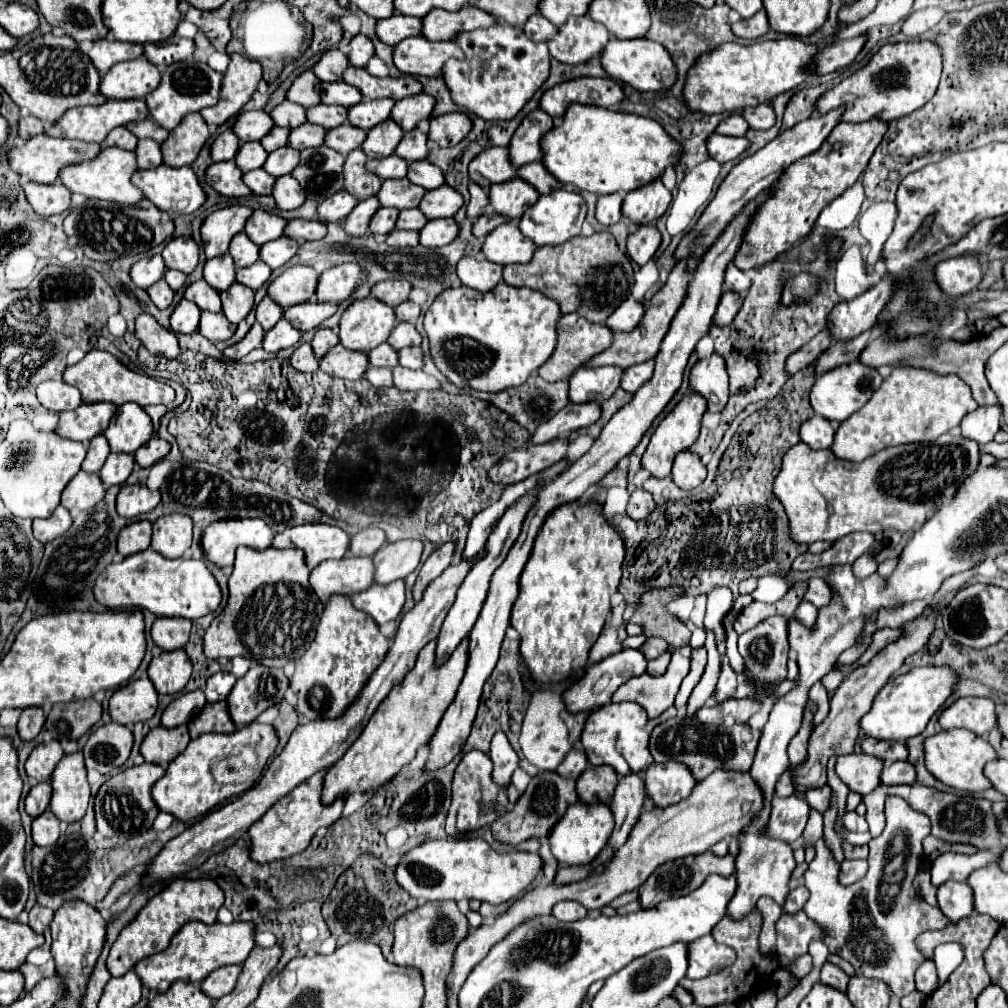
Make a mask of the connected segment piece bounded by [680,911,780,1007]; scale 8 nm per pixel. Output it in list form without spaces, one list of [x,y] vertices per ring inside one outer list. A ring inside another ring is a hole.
[[[754,911],[750,913],[746,919],[742,921],[732,921],[730,917],[724,917],[714,929],[714,937],[718,937],[720,943],[724,945],[730,945],[732,949],[736,949],[738,953],[738,959],[734,965],[710,975],[710,977],[704,977],[704,979],[698,979],[698,981],[690,981],[690,979],[682,979],[680,985],[686,987],[692,995],[694,995],[694,1003],[698,1005],[706,1005],[706,1007],[714,1007],[714,1005],[720,1005],[720,1003],[726,1003],[726,1001],[738,1001],[742,997],[748,997],[750,991],[754,987],[760,985],[760,973],[768,973],[768,979],[770,975],[780,967],[778,963],[778,957],[772,955],[772,957],[766,957],[766,955],[760,955],[758,953],[758,933],[760,933],[760,925],[762,925],[762,919],[760,919],[760,913]]]

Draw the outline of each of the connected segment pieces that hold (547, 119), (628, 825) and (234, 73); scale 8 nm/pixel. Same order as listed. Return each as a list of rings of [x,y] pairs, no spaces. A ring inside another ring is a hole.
[[[534,109],[530,111],[528,117],[524,117],[524,121],[518,125],[518,129],[512,135],[512,141],[508,145],[510,151],[510,161],[514,165],[514,169],[538,161],[542,157],[540,151],[540,139],[544,133],[548,133],[554,127],[554,119],[544,113],[542,109]]]
[[[642,773],[626,775],[618,781],[616,793],[610,803],[610,809],[614,813],[614,831],[608,839],[608,843],[614,849],[624,845],[630,829],[634,827],[634,823],[640,817],[640,811],[642,811],[646,797],[648,795],[646,795],[646,785],[644,785]]]
[[[234,53],[230,57],[230,65],[222,79],[220,99],[218,105],[206,107],[200,111],[202,119],[208,125],[222,125],[226,119],[240,113],[242,105],[248,103],[252,93],[256,91],[256,83],[262,79],[262,67],[260,63]]]

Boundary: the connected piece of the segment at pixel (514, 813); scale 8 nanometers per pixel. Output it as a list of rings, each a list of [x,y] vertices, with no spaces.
[[[554,771],[538,773],[528,783],[526,791],[520,795],[514,809],[510,813],[506,813],[504,817],[498,817],[498,821],[494,821],[494,825],[492,825],[494,839],[504,843],[504,845],[512,845],[512,847],[520,845],[522,841],[528,841],[532,837],[546,839],[550,829],[562,819],[566,809],[578,801],[578,795],[576,795],[574,787],[576,787],[574,779],[564,779]]]

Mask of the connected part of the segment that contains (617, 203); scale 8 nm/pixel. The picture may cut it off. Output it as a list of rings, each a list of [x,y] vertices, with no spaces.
[[[614,193],[614,197],[598,197],[596,203],[596,219],[602,225],[614,225],[622,217],[622,195]]]

